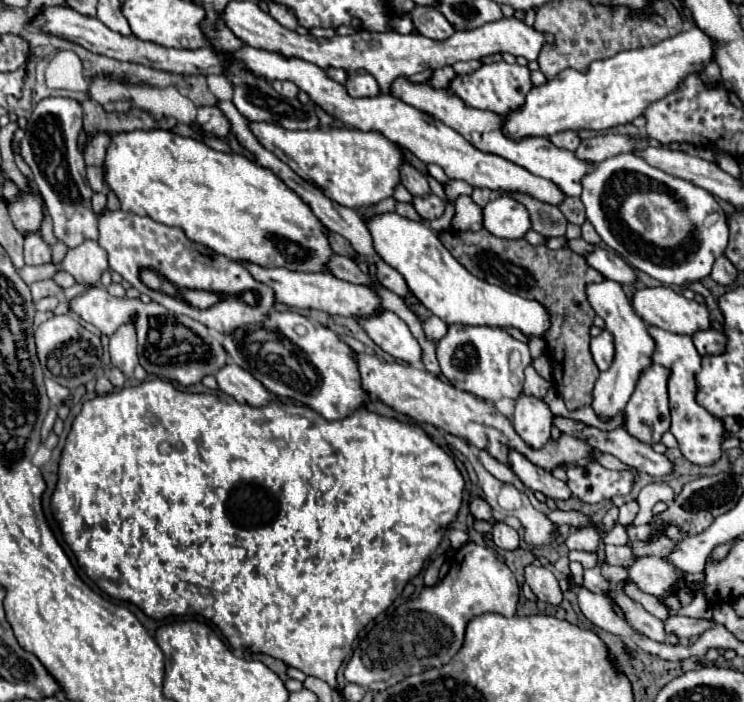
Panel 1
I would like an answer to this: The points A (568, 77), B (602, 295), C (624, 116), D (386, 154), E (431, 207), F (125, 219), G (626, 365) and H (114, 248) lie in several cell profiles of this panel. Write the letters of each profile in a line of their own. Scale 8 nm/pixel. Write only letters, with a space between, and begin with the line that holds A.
A C
B G
D
E
F H

